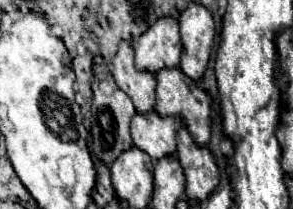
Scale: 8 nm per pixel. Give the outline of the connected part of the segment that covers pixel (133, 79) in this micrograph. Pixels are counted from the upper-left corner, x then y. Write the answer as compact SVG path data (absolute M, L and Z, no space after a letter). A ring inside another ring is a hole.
M121 43L113 59L113 79L121 91L129 95L139 115L153 111L155 107L155 77L151 73L141 73L133 65L131 43Z

